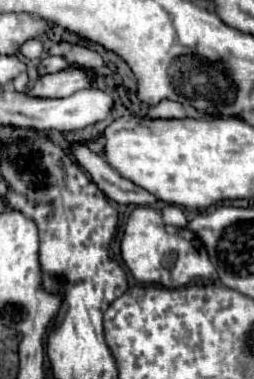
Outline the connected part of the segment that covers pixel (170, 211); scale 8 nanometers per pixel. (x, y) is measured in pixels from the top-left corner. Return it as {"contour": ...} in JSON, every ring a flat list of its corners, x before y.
{"contour":[[166,206,166,208,162,210,162,214,164,214,164,222,166,222,166,224,172,224,172,226,176,226,176,228,186,228,186,224,188,224,184,212,182,212,178,206]]}

